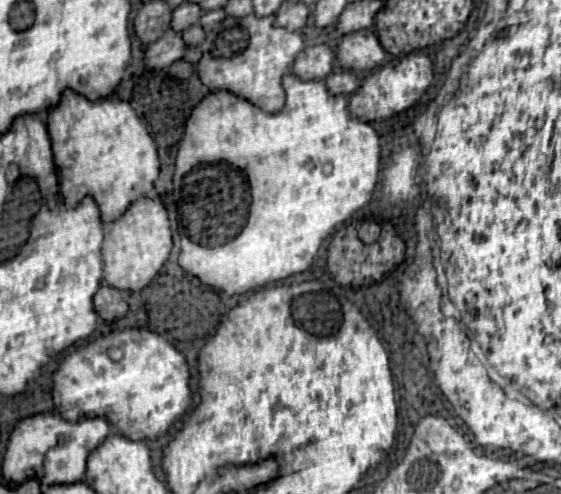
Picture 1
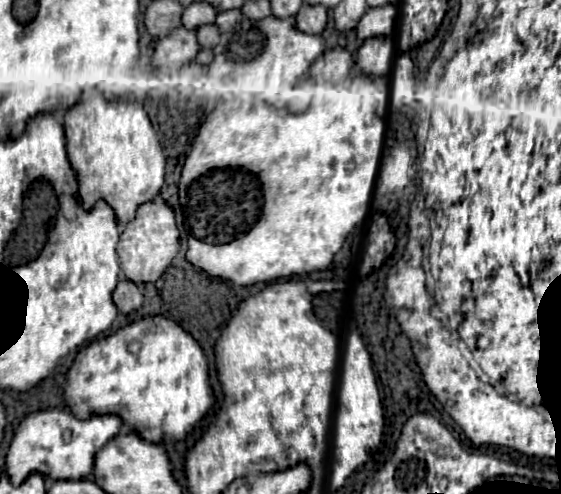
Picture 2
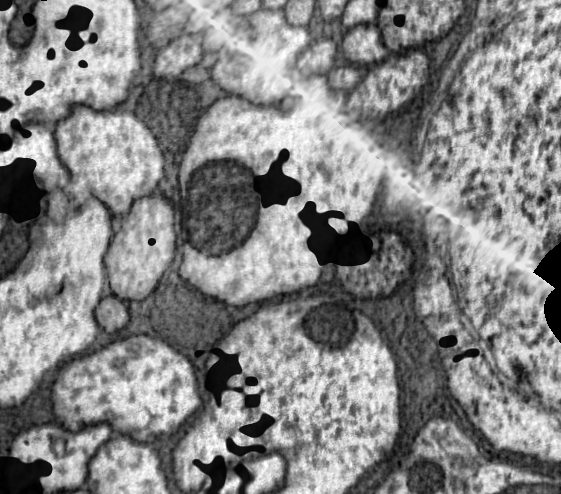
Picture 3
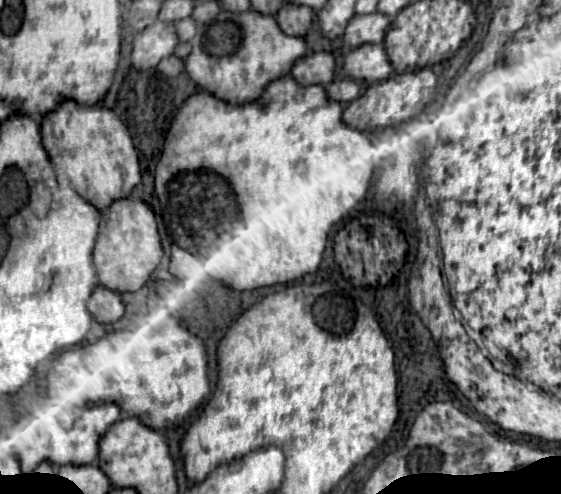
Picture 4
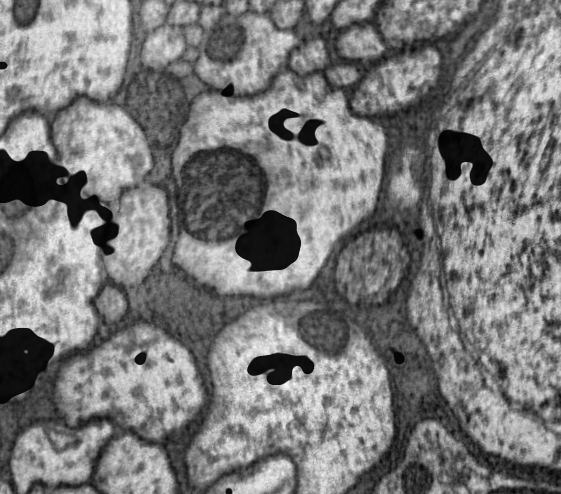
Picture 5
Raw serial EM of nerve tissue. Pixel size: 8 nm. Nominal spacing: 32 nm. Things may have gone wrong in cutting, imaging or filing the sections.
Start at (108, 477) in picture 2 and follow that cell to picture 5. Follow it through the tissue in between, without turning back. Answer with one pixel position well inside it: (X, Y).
(131, 472)

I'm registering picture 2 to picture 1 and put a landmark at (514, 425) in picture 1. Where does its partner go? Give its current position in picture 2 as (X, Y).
(502, 422)

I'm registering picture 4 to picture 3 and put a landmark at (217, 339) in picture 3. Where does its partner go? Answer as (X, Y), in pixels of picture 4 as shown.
(227, 322)

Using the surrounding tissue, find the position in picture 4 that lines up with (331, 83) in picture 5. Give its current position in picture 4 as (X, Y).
(330, 96)

